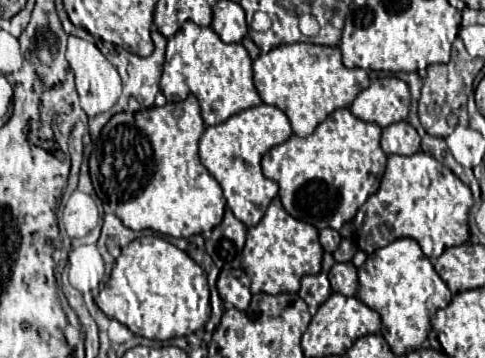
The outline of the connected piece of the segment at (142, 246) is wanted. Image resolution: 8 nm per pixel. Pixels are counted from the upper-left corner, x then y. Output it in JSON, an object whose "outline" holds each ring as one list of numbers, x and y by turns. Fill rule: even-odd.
{"outline":[[155,235,143,236,140,239,134,239,130,245,122,247,122,253,116,259,116,265,112,269,108,283,96,297,96,305,110,319,118,319,122,325,126,325,134,335,156,339,156,341,182,337,204,327,204,323,210,319,207,274,192,257,188,257,176,245,168,243,168,240]]}

